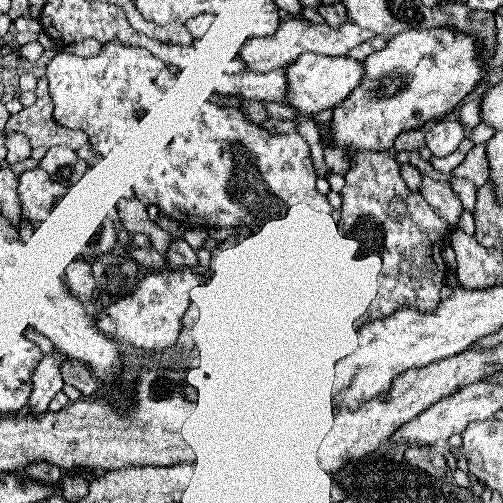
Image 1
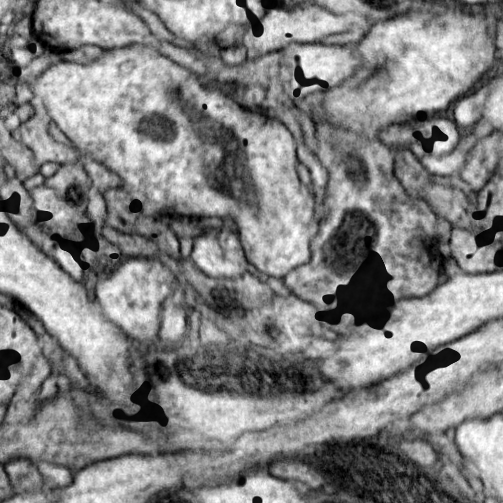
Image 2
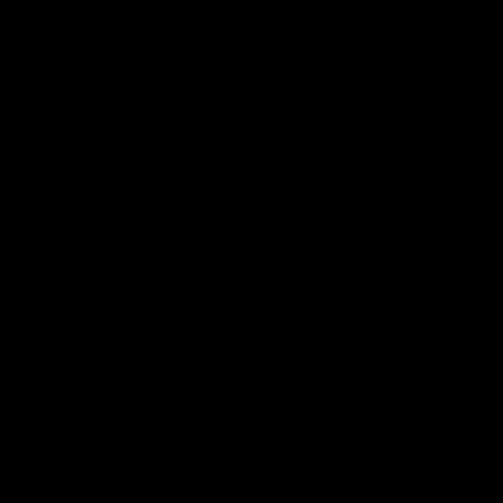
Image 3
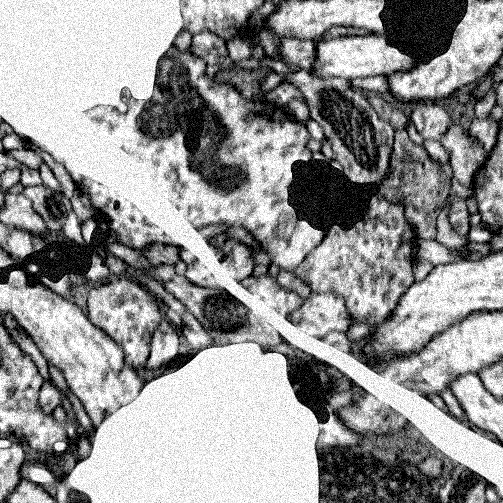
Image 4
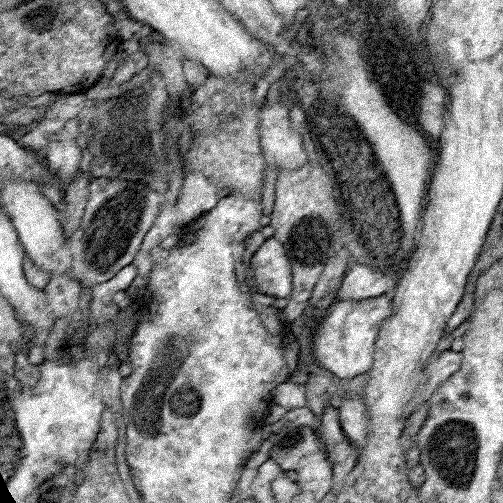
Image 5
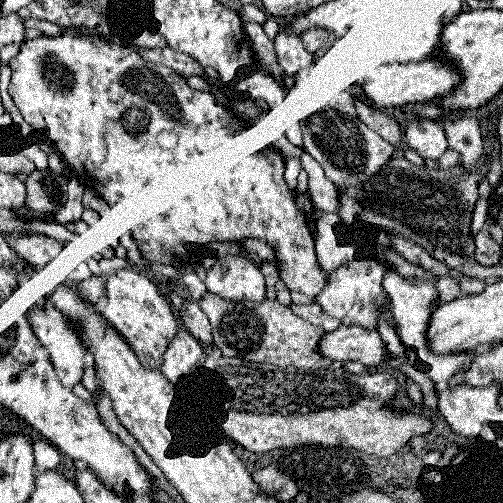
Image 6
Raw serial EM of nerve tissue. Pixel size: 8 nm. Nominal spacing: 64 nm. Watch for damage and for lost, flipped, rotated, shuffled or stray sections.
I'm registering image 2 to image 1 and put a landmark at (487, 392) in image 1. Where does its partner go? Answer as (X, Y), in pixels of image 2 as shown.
(484, 382)

